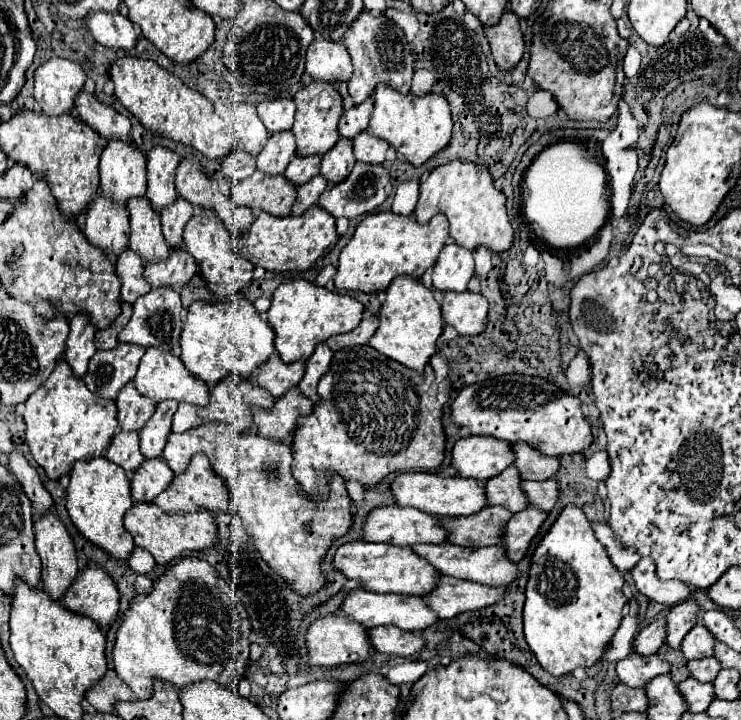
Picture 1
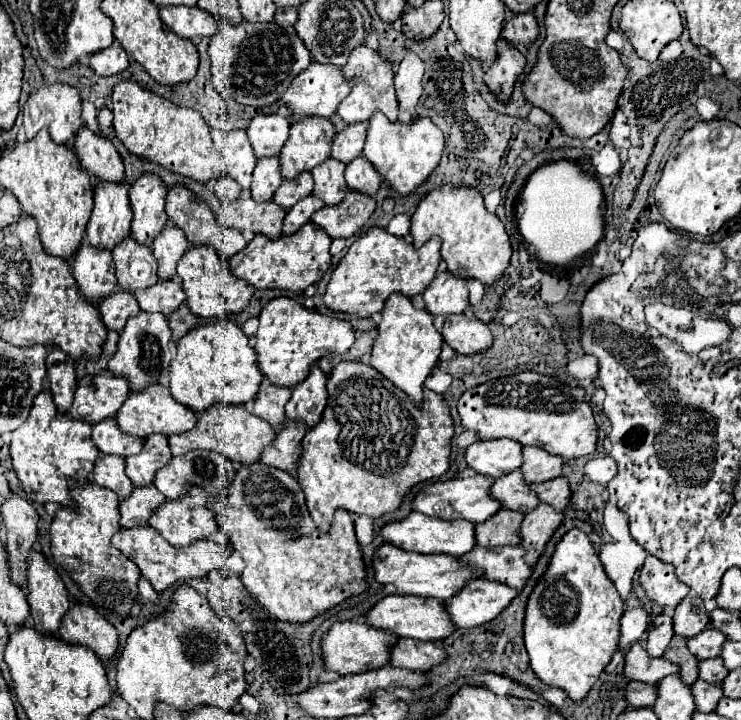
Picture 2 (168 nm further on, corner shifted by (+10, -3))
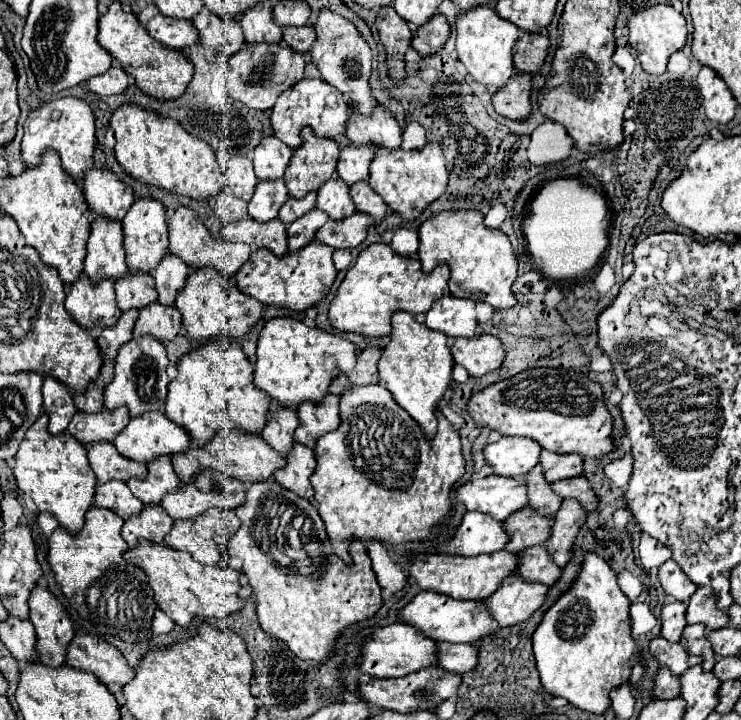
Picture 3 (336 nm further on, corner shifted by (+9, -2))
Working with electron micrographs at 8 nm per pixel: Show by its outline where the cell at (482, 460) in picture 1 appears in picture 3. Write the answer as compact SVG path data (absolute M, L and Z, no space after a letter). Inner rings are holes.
M503 437L497 443L489 443L485 447L485 459L495 469L497 475L519 477L527 475L531 467L539 463L541 455L539 443L523 437Z

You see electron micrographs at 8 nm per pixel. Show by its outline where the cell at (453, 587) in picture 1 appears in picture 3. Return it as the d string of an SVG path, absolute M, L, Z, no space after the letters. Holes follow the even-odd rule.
M511 575L501 583L495 595L485 599L485 605L501 627L509 627L527 621L531 613L545 603L547 593L547 585Z

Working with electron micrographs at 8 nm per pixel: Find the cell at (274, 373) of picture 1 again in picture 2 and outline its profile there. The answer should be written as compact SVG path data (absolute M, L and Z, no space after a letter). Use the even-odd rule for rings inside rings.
M266 378L260 384L258 396L250 404L250 412L268 420L274 430L280 430L286 422L284 406L290 400L290 388L274 388L274 384L266 384Z

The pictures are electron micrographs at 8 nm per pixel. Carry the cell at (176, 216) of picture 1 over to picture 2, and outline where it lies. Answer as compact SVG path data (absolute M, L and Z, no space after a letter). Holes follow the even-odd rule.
M166 224L166 228L154 238L152 252L158 260L158 276L160 278L174 278L176 276L176 264L180 256L188 250L190 244L186 244L186 236L178 232L172 224Z

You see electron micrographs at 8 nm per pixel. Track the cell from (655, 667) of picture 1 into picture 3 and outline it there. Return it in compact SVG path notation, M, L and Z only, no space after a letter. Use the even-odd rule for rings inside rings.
M663 637L651 639L649 649L651 649L653 657L659 661L659 665L669 667L673 671L673 675L681 675L689 667L701 663L701 659L697 655L687 653L681 643L667 643L667 639L663 639Z

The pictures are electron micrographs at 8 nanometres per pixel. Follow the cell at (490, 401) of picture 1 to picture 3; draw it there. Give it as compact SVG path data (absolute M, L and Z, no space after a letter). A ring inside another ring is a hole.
M527 369L473 395L469 399L469 413L483 427L503 435L535 439L551 453L603 457L615 449L611 439L613 417L605 405L603 389L597 381L577 371Z

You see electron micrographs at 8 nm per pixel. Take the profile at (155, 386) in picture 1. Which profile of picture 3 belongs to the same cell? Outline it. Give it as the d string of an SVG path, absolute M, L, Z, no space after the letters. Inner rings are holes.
M149 411L149 413L141 415L141 417L137 417L137 419L131 419L129 425L117 435L117 439L115 439L113 445L115 445L115 449L123 457L127 457L131 461L141 461L141 463L149 465L153 459L157 459L161 455L173 457L173 455L179 455L179 453L187 451L191 447L191 439L187 437L187 433L181 427L177 427L175 423L171 423L165 417L165 413L161 413L161 411Z

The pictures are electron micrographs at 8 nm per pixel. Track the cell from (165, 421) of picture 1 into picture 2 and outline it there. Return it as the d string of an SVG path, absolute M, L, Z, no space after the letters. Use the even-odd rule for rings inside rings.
M154 434L146 438L142 452L126 458L126 474L134 486L152 484L156 470L160 470L170 460L170 448L166 436Z

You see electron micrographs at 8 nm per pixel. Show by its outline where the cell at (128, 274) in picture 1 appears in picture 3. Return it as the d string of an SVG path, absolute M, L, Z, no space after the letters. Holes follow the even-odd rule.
M127 311L119 317L117 325L107 327L99 333L97 337L97 347L101 353L101 359L115 359L119 347L123 347L123 343L127 343L127 339L131 339L133 335L133 325L137 321L137 311Z

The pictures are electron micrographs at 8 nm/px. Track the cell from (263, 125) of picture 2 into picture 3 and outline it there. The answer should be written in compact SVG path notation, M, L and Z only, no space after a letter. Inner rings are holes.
M277 137L261 139L259 147L255 147L255 151L251 153L255 175L265 181L283 179L291 155L293 153L287 147L283 147L283 143L279 143Z

